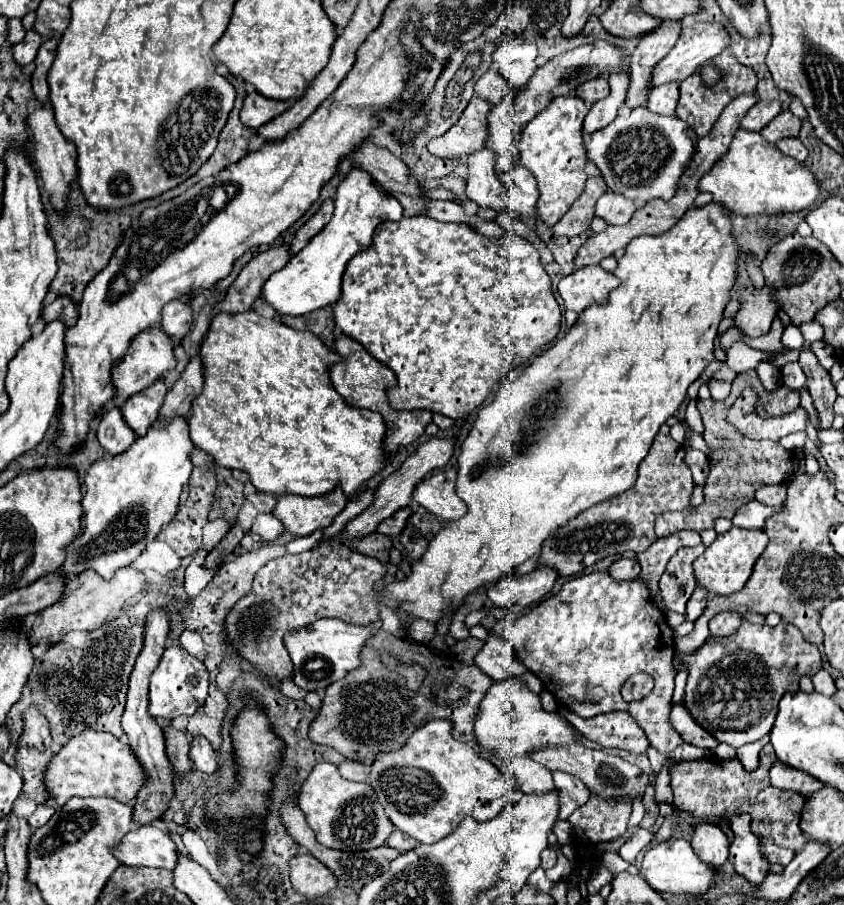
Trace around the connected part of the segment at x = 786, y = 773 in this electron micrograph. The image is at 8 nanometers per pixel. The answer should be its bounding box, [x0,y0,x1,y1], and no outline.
[771,761,823,797]

